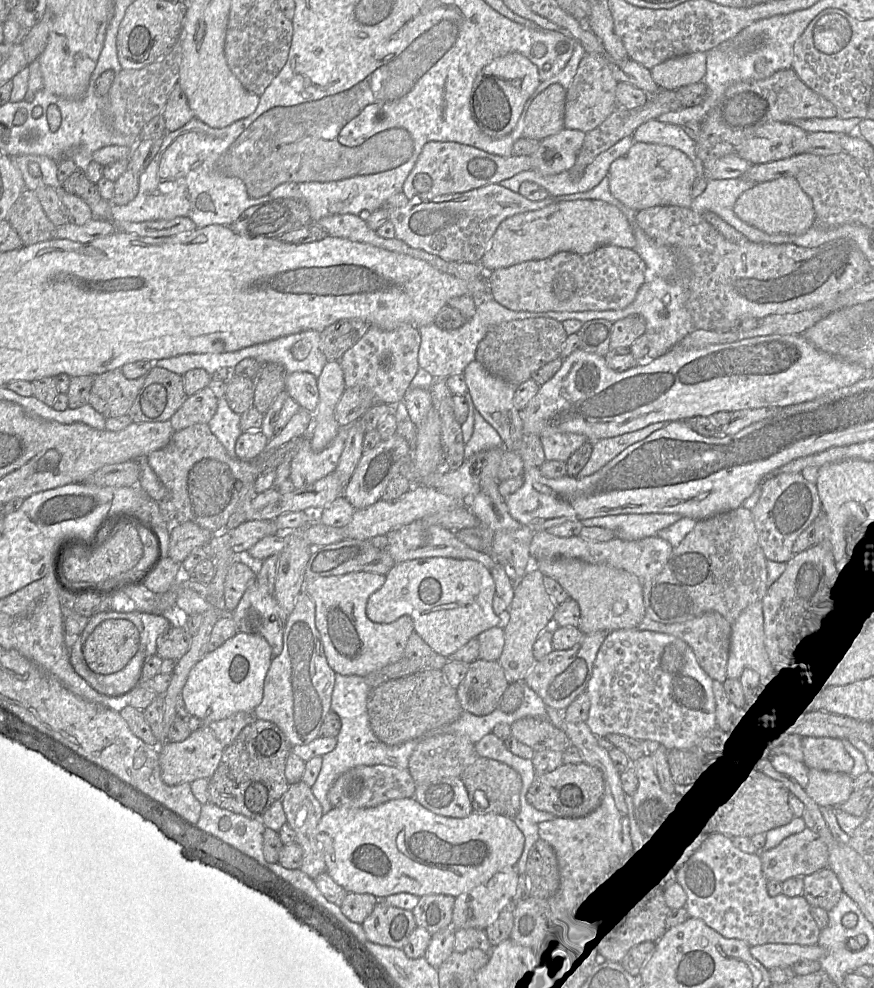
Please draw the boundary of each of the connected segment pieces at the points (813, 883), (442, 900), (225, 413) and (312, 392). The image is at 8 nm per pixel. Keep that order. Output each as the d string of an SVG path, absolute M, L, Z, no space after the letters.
M831 869L818 871L803 879L803 897L811 906L829 911L839 902L843 888L837 875Z
M428 894L420 896L412 909L417 926L435 934L447 927L452 921L455 897L445 894Z
M217 397L216 412L207 424L231 457L236 457L236 441L243 432L240 417L232 411L225 397Z
M294 372L285 378L285 390L301 407L314 413L318 407L317 378L309 372Z

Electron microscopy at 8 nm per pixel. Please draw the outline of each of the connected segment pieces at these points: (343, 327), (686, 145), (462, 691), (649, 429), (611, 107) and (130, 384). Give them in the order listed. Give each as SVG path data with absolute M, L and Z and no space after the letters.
M342 319L326 327L320 335L320 348L328 361L338 361L367 332L370 324L365 320Z
M650 119L635 129L633 140L671 146L685 153L697 166L703 165L696 152L696 142L686 134L683 126Z
M478 657L470 663L456 694L463 711L484 715L499 707L509 684L499 660Z
M670 421L656 422L634 432L611 438L603 438L598 441L590 441L593 443L592 455L576 477L582 478L592 475L626 448L647 438L656 430L665 427L669 422Z
M586 53L566 92L564 127L586 133L600 125L616 108L617 83L606 56Z
M119 368L104 372L94 376L88 403L106 418L126 415L131 408L140 388L143 386L144 381L145 376L140 376L136 379L126 378Z

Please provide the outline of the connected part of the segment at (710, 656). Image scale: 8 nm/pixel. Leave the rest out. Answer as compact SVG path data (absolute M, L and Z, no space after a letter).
M709 612L685 622L666 624L660 632L685 641L711 679L722 683L726 678L731 626L720 613Z

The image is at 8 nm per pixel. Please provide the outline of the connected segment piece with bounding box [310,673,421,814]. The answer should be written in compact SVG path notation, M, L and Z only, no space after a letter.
M338 673L335 674L335 683L331 697L331 710L333 710L338 714L341 720L341 728L338 735L336 736L337 743L335 748L332 751L322 756L321 770L318 774L315 783L310 787L313 795L316 797L316 799L319 801L322 807L323 814L327 813L332 808L332 805L329 803L327 798L329 788L332 785L332 783L343 772L357 765L375 765L375 764L386 764L389 766L395 766L398 768L407 769L410 755L414 750L414 748L416 747L418 741L421 740L421 739L412 739L402 744L388 745L383 743L377 738L377 736L373 733L370 727L367 712L367 699L372 689L373 688L371 688L367 684L364 676L342 675Z

